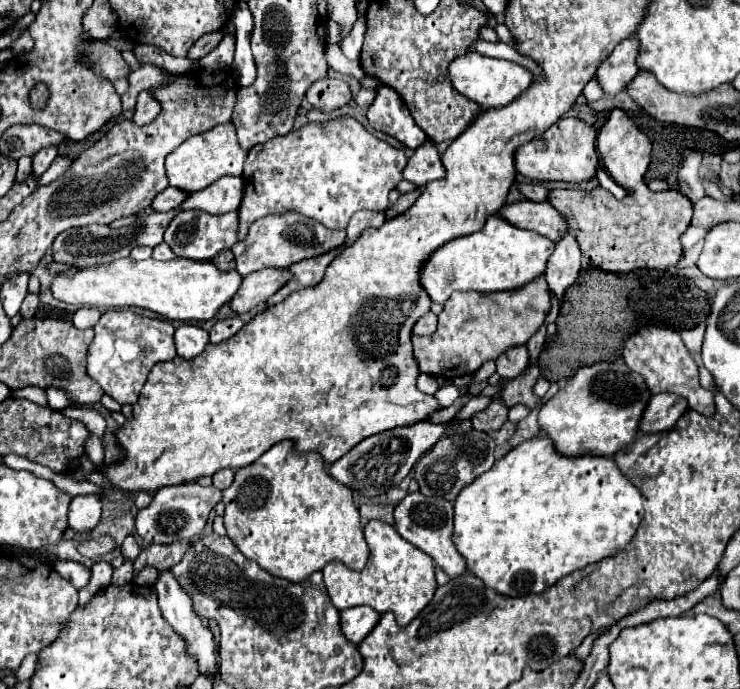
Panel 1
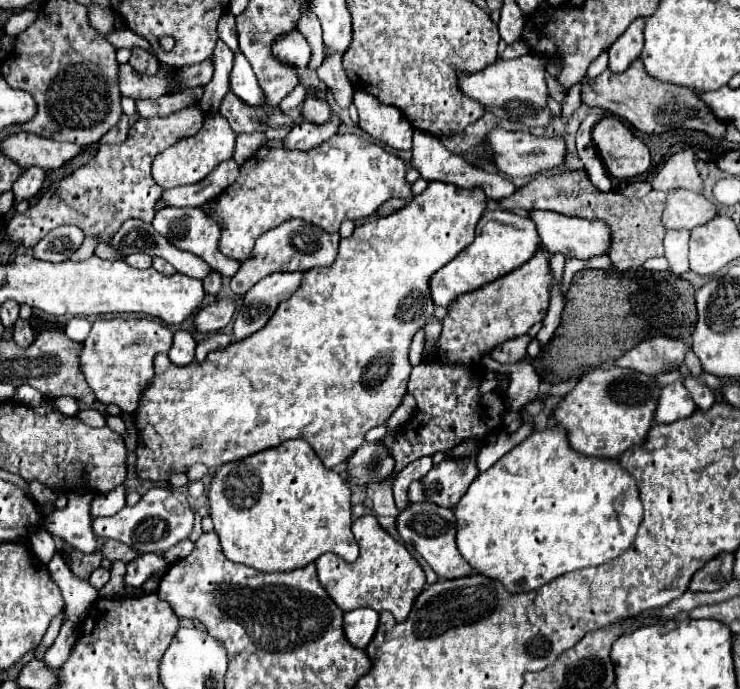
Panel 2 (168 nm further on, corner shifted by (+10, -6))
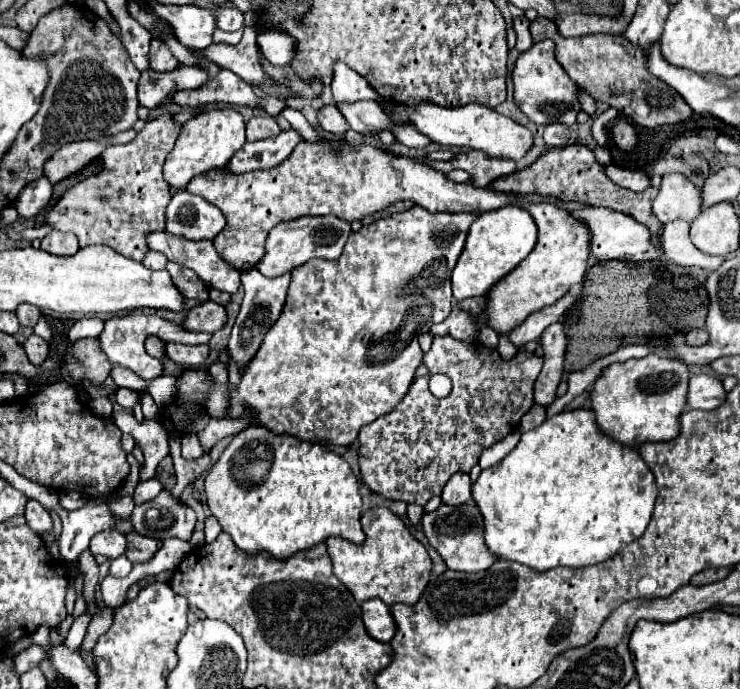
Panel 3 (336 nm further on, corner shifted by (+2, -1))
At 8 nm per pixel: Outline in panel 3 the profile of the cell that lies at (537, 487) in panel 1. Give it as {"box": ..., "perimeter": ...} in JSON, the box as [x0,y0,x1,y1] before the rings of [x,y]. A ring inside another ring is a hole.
{"box":[472,407,658,571],"perimeter":[[[584,407],[552,415],[540,427],[524,433],[520,437],[518,445],[500,463],[496,463],[496,465],[492,465],[488,469],[482,469],[478,481],[472,485],[472,499],[480,507],[480,511],[484,515],[484,523],[486,523],[484,539],[486,539],[486,545],[490,547],[490,551],[496,553],[498,557],[524,563],[524,565],[528,565],[528,567],[532,567],[536,571],[548,571],[548,569],[554,569],[554,567],[588,567],[588,565],[596,565],[596,563],[602,563],[606,559],[612,559],[620,549],[624,549],[626,545],[630,545],[632,541],[642,537],[642,533],[646,531],[646,527],[650,523],[656,495],[658,495],[658,489],[656,489],[654,475],[652,475],[650,467],[644,463],[644,459],[640,457],[638,449],[622,445],[622,443],[614,441],[612,437],[604,435],[596,425],[594,411],[592,409],[584,409]]]}

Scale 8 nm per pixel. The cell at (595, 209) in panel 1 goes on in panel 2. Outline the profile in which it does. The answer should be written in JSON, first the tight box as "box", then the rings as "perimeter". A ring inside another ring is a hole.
{"box":[500,170,666,272],"perimeter":[[[584,170],[564,172],[558,178],[538,176],[524,188],[518,188],[518,192],[514,192],[514,196],[500,202],[502,210],[542,208],[542,210],[554,210],[564,216],[606,222],[612,232],[612,244],[608,250],[608,258],[616,272],[638,270],[646,260],[650,260],[654,256],[664,256],[664,246],[662,246],[662,240],[666,236],[666,228],[662,224],[664,206],[666,206],[666,192],[658,192],[658,190],[648,192],[644,198],[628,198],[618,192],[602,194],[592,186],[592,182]]]}

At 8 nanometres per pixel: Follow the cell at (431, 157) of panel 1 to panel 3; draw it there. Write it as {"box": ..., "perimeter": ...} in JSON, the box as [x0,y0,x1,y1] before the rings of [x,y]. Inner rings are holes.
{"box":[432,151,516,187],"perimeter":[[[470,151],[470,155],[460,153],[452,161],[432,161],[434,169],[448,173],[452,169],[464,169],[472,175],[472,183],[478,187],[488,187],[500,175],[510,175],[516,171],[516,163],[512,159],[490,157],[484,151]]]}

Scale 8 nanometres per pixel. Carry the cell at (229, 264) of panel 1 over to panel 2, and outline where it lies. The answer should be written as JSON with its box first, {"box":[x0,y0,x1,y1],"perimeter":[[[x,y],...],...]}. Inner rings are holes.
{"box":[202,270,222,294],"perimeter":[[[210,270],[210,274],[202,280],[204,282],[204,288],[208,294],[218,294],[220,290],[220,282],[222,282],[222,276],[216,272],[216,270]]]}

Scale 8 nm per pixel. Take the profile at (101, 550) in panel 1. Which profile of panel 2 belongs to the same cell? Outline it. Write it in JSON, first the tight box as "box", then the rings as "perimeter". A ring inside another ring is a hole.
{"box":[102,540,138,562],"perimeter":[[[106,540],[106,544],[102,546],[102,556],[108,558],[108,560],[124,560],[124,562],[130,562],[134,556],[138,556],[138,552],[134,552],[130,546],[126,546],[122,542]]]}

